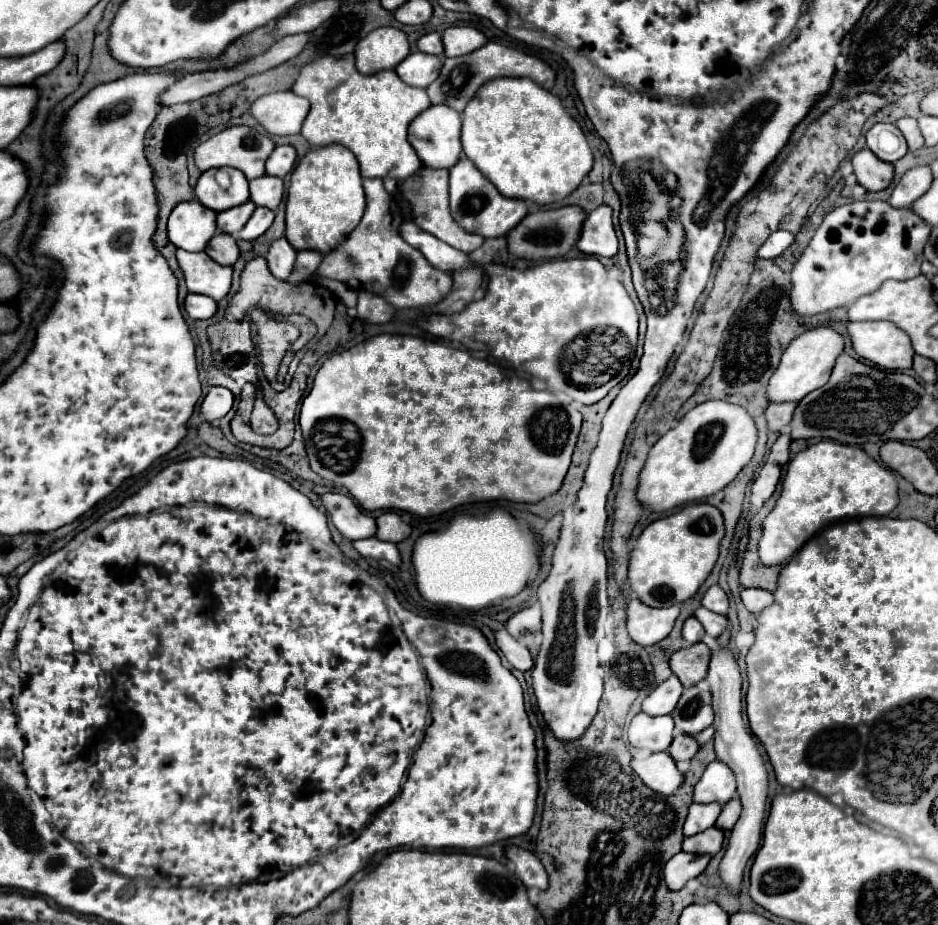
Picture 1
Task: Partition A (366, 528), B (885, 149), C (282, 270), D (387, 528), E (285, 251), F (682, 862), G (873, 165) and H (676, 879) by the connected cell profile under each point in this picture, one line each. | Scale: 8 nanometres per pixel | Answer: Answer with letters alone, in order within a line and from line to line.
A
B
C E
D
F H
G

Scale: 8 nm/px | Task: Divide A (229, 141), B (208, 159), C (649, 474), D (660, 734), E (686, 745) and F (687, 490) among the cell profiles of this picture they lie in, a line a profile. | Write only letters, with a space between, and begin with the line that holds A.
A B
C F
D
E

